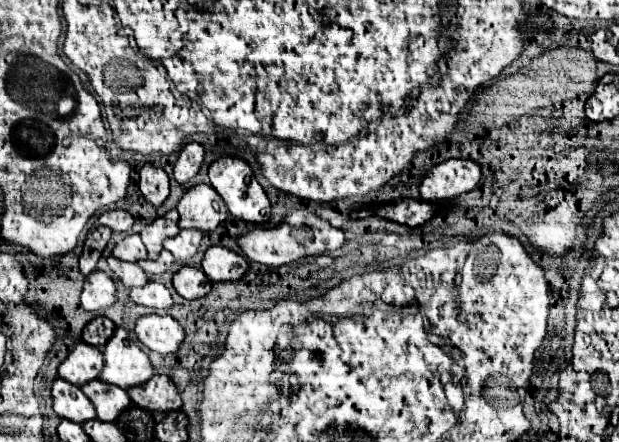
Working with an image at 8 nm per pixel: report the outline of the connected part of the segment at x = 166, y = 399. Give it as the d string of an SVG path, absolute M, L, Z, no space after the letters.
M154 374L150 382L144 382L144 386L130 386L130 390L126 392L136 406L142 406L146 410L170 412L182 408L182 400L178 396L176 386L168 376L162 374Z

